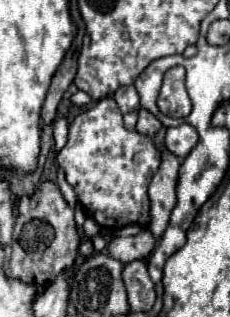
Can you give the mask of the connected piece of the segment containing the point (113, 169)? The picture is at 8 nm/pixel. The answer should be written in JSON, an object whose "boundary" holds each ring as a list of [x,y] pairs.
{"boundary":[[[104,97],[74,115],[68,127],[68,143],[56,161],[66,171],[66,181],[74,187],[86,215],[100,227],[116,231],[130,223],[148,225],[148,185],[160,167],[160,151],[152,137],[124,127],[122,113],[112,97]]]}

